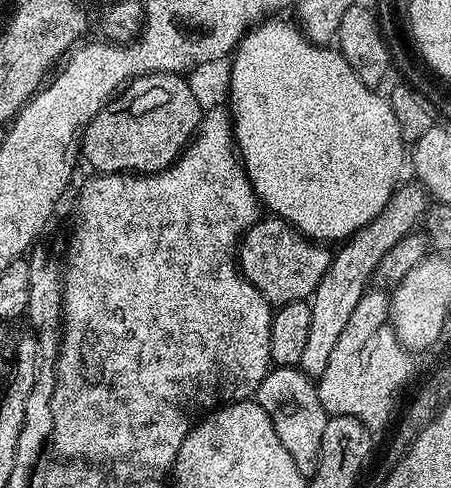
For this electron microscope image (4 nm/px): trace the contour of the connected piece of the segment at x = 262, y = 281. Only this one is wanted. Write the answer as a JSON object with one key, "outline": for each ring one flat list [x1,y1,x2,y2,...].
{"outline":[[270,214,252,225,240,238,236,249,236,263,242,275,260,290,271,306,306,300,313,296,320,278,328,270,332,252,325,243,309,240,292,225]]}

